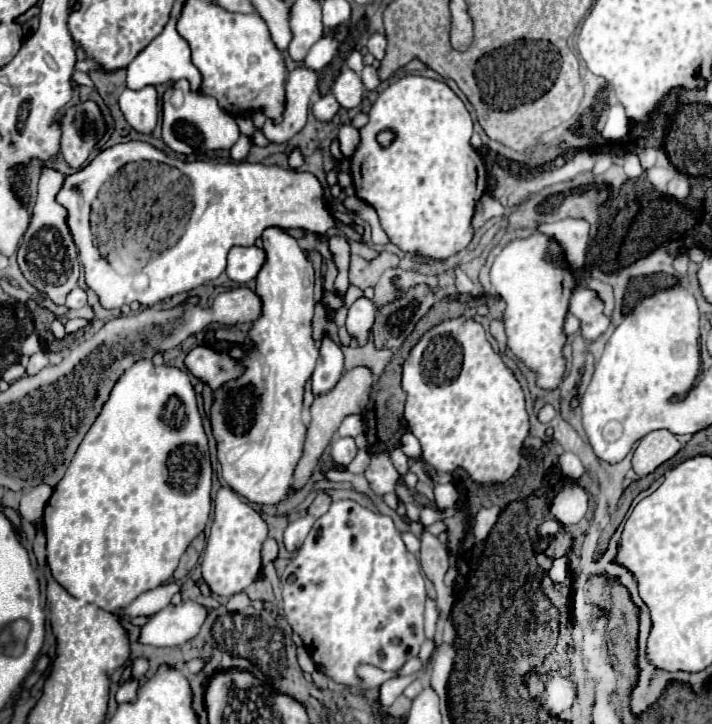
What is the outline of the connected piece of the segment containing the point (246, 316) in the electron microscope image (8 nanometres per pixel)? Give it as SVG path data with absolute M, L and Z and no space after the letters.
M240 286L228 292L228 326L250 324L260 316L262 316L262 300L254 290Z

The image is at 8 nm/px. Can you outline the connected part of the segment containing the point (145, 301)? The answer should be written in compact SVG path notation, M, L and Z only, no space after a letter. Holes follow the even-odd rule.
M124 142L100 150L96 160L66 176L56 200L68 210L66 222L80 252L78 258L86 270L86 284L98 294L104 308L122 308L124 304L132 304L136 300L142 302L142 306L152 306L174 294L190 292L192 288L218 278L226 270L226 256L232 246L252 246L266 228L302 228L314 234L326 234L330 228L336 228L336 218L332 214L332 204L326 200L324 186L310 172L250 162L172 160L146 142ZM136 160L156 160L180 168L192 180L194 208L184 236L168 252L150 260L140 275L120 276L112 270L108 260L100 256L94 244L92 210L104 180L114 176L124 164Z

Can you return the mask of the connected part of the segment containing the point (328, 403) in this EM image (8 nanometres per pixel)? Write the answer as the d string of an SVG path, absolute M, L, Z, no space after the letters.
M356 366L352 370L344 370L344 374L340 376L338 384L326 392L326 394L320 394L314 398L312 406L310 406L310 412L312 412L312 422L308 426L308 436L306 436L306 444L304 444L304 454L300 458L300 464L296 466L296 472L294 472L294 488L300 488L304 486L304 482L310 478L310 474L316 470L316 464L318 464L318 458L322 456L322 450L330 444L330 440L334 438L334 432L338 430L338 426L342 424L344 416L350 416L350 414L360 414L366 404L368 404L368 398L370 398L370 390L376 382L376 376L372 374L370 368L366 366Z

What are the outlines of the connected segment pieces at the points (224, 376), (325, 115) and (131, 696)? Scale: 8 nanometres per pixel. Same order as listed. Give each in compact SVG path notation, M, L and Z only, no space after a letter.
M200 344L192 348L184 360L184 366L204 384L210 386L212 392L222 388L230 380L238 380L246 366L232 358L228 352L218 352L208 344Z
M332 94L320 96L320 100L316 100L312 104L312 114L320 122L332 122L332 118L338 114L338 110L340 110L340 104L336 102L336 98Z
M128 678L116 692L116 702L118 704L124 704L124 702L136 702L136 694L138 694L138 680L134 678Z

